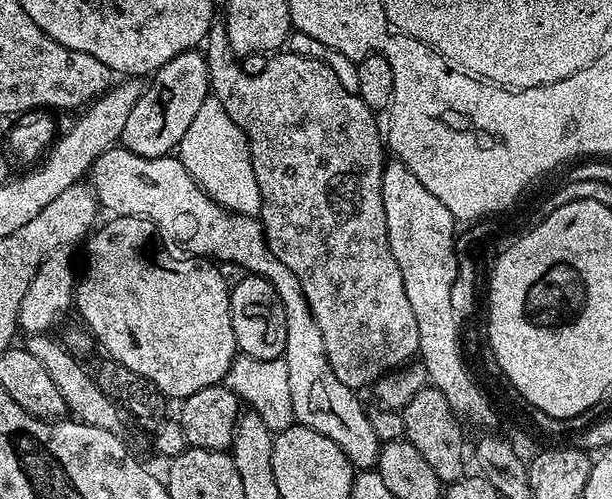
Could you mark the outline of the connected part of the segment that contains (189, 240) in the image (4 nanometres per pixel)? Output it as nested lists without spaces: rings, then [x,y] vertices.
[[[118,144],[95,160],[92,178],[91,189],[97,195],[97,205],[102,211],[110,210],[108,213],[118,218],[149,218],[156,233],[182,246],[186,255],[217,264],[230,262],[233,266],[242,266],[245,269],[242,271],[257,274],[267,280],[275,292],[279,292],[283,312],[287,312],[287,344],[283,357],[287,364],[294,419],[300,425],[327,436],[327,440],[335,440],[335,444],[343,448],[343,456],[347,456],[358,471],[374,469],[382,443],[377,441],[375,428],[371,428],[366,407],[361,407],[358,395],[343,384],[335,372],[331,372],[323,332],[319,332],[319,324],[313,319],[307,296],[303,296],[303,288],[295,272],[291,272],[291,268],[287,268],[275,252],[271,252],[260,217],[234,214],[219,205],[194,180],[191,172],[187,172],[177,156],[148,158]]]

